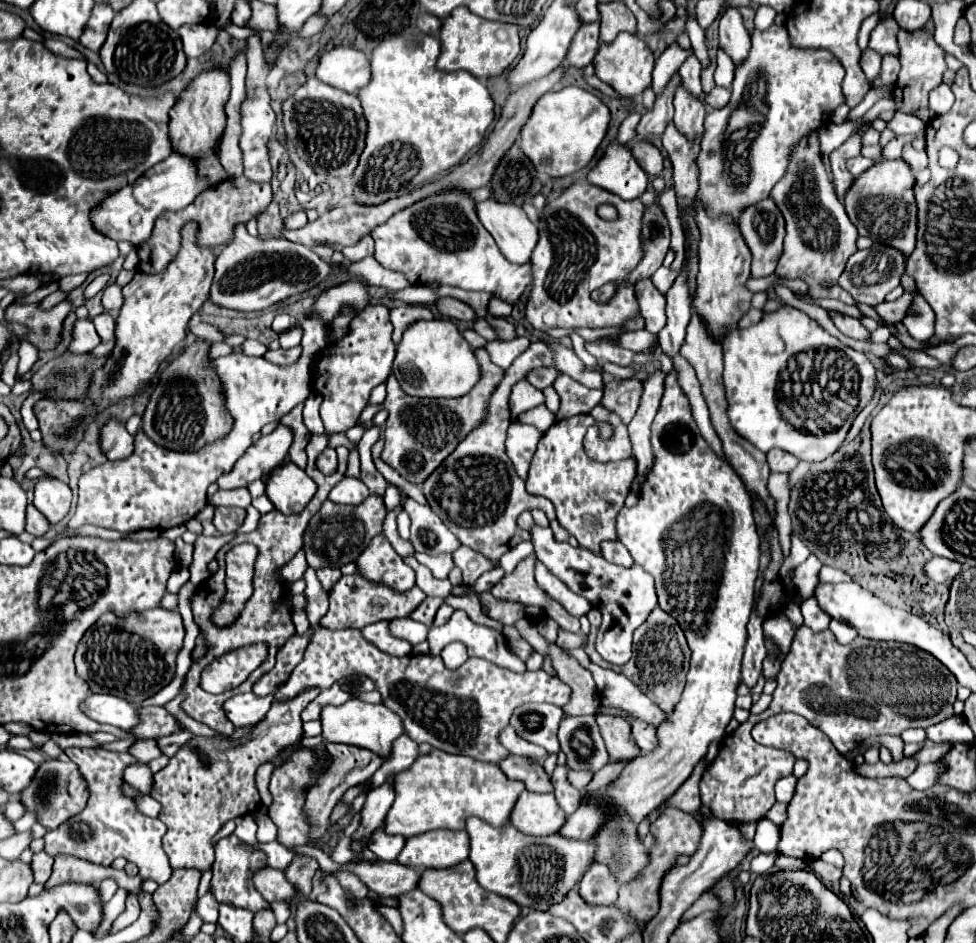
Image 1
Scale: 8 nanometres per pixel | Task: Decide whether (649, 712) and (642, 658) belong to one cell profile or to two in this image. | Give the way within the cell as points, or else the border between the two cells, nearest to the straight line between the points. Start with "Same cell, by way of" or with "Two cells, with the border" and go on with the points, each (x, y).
Two cells, with the border (601, 668), (611, 669), (614, 670), (614, 673), (624, 674), (661, 710), (664, 710), (667, 715)

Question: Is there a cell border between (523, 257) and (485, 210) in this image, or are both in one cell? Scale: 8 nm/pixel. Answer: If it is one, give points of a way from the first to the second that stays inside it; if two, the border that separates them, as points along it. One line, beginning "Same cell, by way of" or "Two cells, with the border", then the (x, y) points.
Same cell, by way of (504, 232)

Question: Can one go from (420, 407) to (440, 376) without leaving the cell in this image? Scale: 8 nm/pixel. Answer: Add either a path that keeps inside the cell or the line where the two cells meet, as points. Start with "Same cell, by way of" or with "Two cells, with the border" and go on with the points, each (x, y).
Two cells, with the border (394, 375), (399, 381), (401, 388), (409, 396), (434, 399), (462, 398), (475, 387), (475, 384), (480, 379)

